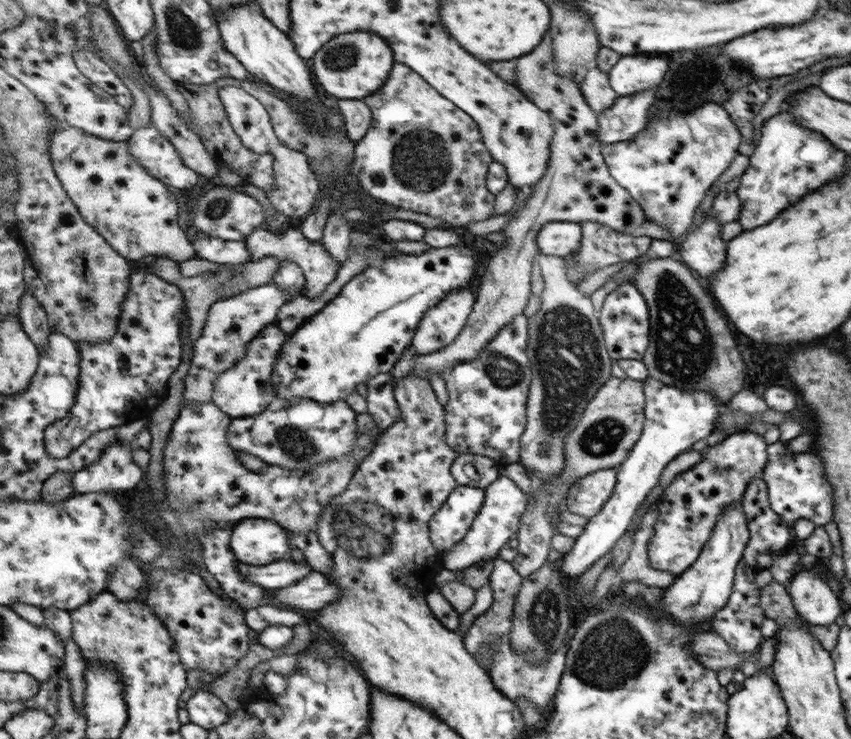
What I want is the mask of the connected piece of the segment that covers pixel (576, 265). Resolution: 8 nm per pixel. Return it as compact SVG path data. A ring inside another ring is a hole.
M585 222L580 224L584 240L581 248L577 252L575 261L565 258L566 279L576 287L587 275L593 272L625 260L632 261L639 256L644 256L650 248L652 238L649 236L627 235L616 232L610 227L604 226L599 222Z

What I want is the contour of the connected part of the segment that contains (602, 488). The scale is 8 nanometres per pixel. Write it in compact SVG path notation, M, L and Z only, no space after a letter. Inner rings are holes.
M606 468L587 474L567 490L566 511L584 518L596 517L613 496L617 486L617 471Z

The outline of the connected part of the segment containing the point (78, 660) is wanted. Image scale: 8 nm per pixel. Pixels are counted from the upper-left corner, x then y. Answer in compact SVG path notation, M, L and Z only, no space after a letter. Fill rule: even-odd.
M68 638L66 646L66 663L74 685L74 700L77 707L87 716L88 714L88 678L87 658L82 648L74 638Z

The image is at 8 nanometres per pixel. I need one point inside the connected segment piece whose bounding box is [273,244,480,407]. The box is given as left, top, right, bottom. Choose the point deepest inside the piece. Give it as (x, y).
(363, 332)

